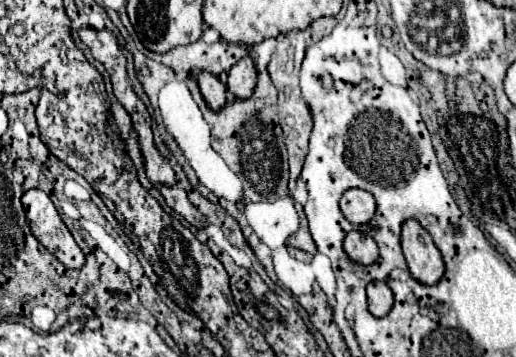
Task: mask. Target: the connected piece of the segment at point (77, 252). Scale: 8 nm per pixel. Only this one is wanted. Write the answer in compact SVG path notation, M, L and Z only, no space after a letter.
M28 190L22 196L26 218L34 238L48 248L66 268L82 268L84 254L62 222L50 196L42 190Z

